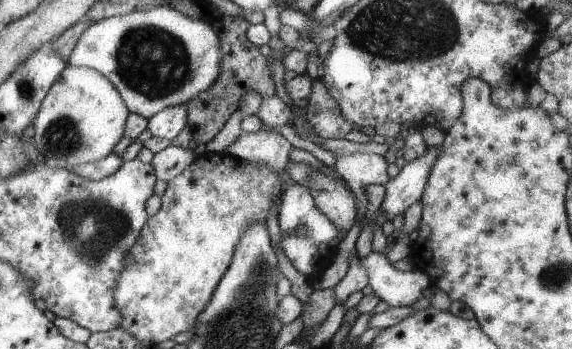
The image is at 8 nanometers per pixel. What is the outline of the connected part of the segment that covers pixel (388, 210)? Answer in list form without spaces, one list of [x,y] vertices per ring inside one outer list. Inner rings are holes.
[[[426,147],[421,157],[407,162],[396,176],[383,185],[385,192],[380,208],[386,220],[391,222],[396,215],[402,215],[412,203],[421,199],[426,176],[439,147]]]

